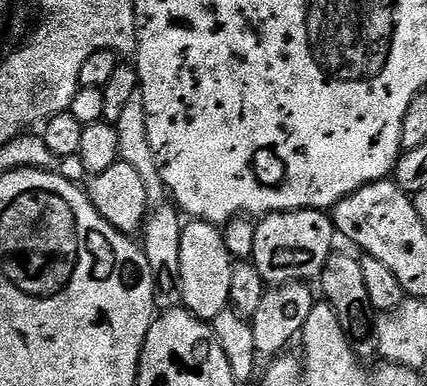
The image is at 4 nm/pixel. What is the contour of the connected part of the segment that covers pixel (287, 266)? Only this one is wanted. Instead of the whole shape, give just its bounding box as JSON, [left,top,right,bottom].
[251,209,337,286]

